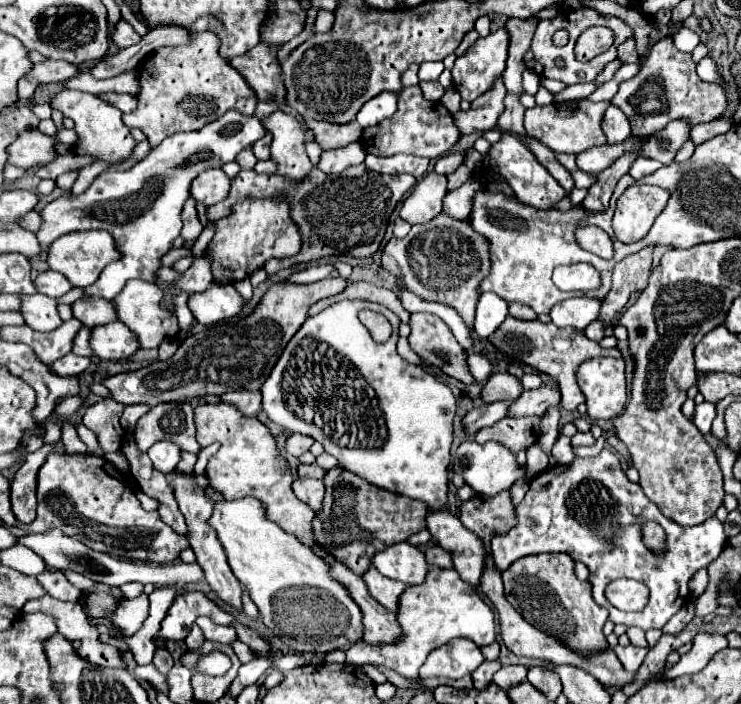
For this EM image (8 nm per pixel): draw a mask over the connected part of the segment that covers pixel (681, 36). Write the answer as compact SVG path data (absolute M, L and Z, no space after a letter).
M683 27L681 33L677 33L673 39L675 39L675 47L683 53L693 53L693 49L699 45L699 35L687 27Z

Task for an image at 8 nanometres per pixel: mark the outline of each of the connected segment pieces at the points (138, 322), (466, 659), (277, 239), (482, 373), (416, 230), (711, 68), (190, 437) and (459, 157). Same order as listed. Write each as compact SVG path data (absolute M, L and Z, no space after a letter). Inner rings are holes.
M129 281L125 289L113 299L119 319L133 329L133 333L139 337L141 349L153 349L159 347L163 341L173 341L179 333L179 321L175 313L169 313L169 309L161 307L163 293L159 287L149 285L145 281Z
M461 639L451 645L443 645L439 649L433 649L425 661L425 665L419 669L421 679L427 677L451 677L461 679L465 675L471 675L477 665L481 665L485 657L481 655L481 649L469 641Z
M283 197L277 199L267 199L267 201L243 201L233 207L233 213L229 217L223 217L215 221L215 237L209 245L209 257L213 259L213 279L217 283L235 283L245 277L249 277L255 269L263 267L267 259L283 259L297 255L301 249L301 235L297 225L293 223L289 215L289 205L285 203Z
M485 353L469 355L467 363L469 363L469 371L471 371L471 375L477 379L477 383L481 383L481 385L483 385L483 383L487 381L487 377L491 375L493 363L487 359L487 355L485 355Z
M441 213L423 225L413 225L407 237L403 237L403 239L393 237L385 245L385 249L381 253L381 261L383 261L383 267L387 267L387 271L391 271L401 281L401 285L407 287L411 293L415 293L427 301L437 301L437 303L455 307L459 311L459 315L465 319L465 323L473 325L475 305L479 301L477 287L489 275L489 245L481 235L477 235L471 229L469 221L455 221L455 219L447 217L445 213Z
M709 57L701 59L701 63L697 65L697 75L703 81L709 81L709 83L723 83L721 73L719 73L719 65L713 59L709 59Z
M169 401L151 407L151 411L137 421L135 427L137 447L147 451L157 441L175 441L183 451L199 455L201 445L195 439L193 407L189 401Z
M457 151L457 153L449 153L449 155L441 157L441 159L437 159L437 163L435 163L435 171L441 173L441 175L449 175L449 173L453 173L453 171L465 161L465 153L467 153L467 151Z

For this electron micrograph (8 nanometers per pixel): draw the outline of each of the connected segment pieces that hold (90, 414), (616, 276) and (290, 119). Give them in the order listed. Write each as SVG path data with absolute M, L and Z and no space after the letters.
M101 399L91 405L83 415L83 425L95 431L103 453L113 453L123 443L125 431L119 425L123 409L125 407L113 399Z
M653 245L641 249L639 253L633 253L619 261L613 269L613 287L609 295L603 299L599 321L607 325L605 335L611 335L613 329L609 327L615 313L621 311L633 291L645 289L649 275L651 275L651 261L653 261Z
M277 109L275 113L261 119L263 127L271 133L271 159L279 165L279 175L301 181L311 171L311 161L305 153L305 133L299 121L287 111Z

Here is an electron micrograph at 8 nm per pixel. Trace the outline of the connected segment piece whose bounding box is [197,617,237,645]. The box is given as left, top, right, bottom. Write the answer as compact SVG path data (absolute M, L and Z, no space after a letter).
M199 617L197 619L197 625L203 629L205 633L205 639L211 639L211 641L219 641L219 643L233 643L237 639L237 633L235 629L229 625L217 625L215 621L211 621L209 617Z

